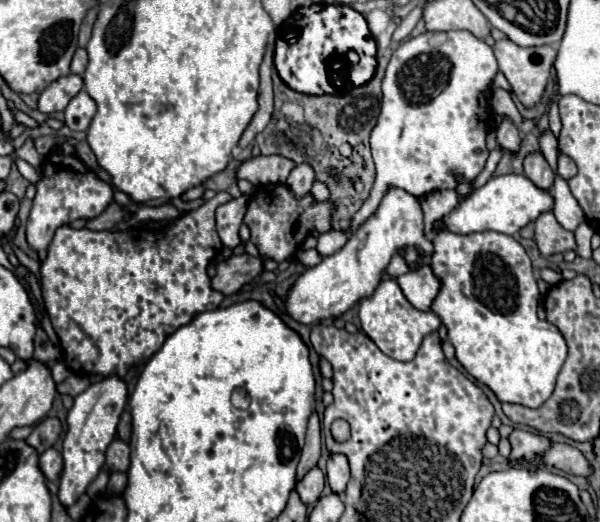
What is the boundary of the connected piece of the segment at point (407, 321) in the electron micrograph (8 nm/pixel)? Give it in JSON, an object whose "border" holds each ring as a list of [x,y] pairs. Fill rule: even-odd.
{"border":[[[384,278],[372,296],[368,298],[362,298],[359,303],[358,317],[360,324],[362,324],[362,330],[364,334],[374,340],[374,344],[384,352],[388,354],[390,358],[394,360],[400,360],[400,362],[408,362],[414,358],[414,354],[418,352],[422,340],[426,334],[434,332],[438,326],[441,325],[441,320],[438,318],[438,314],[434,314],[432,310],[428,312],[420,312],[416,310],[408,300],[406,296],[402,294],[400,286],[396,284],[394,278]]]}

